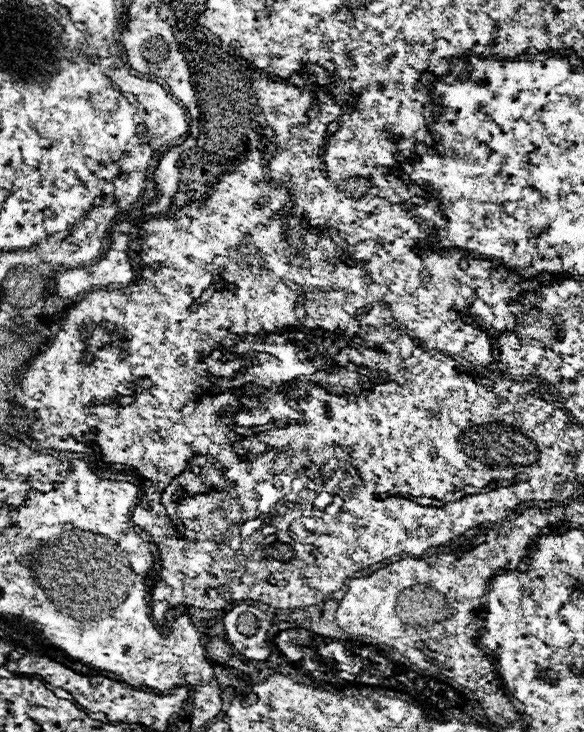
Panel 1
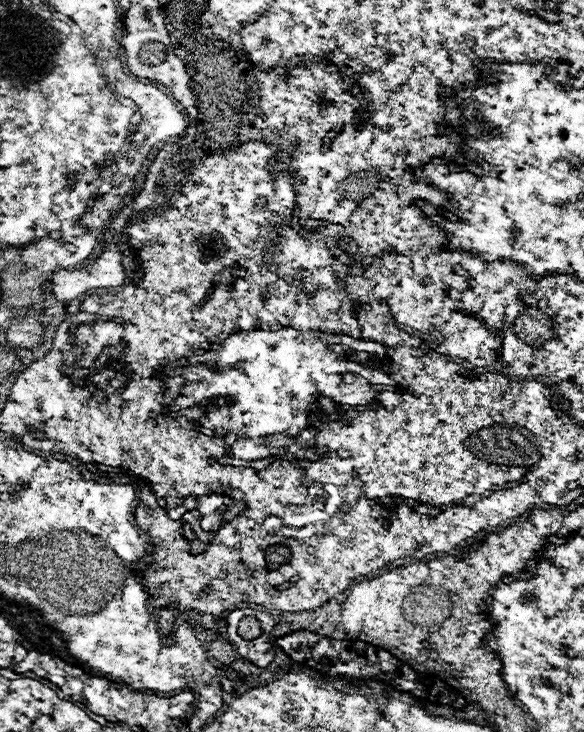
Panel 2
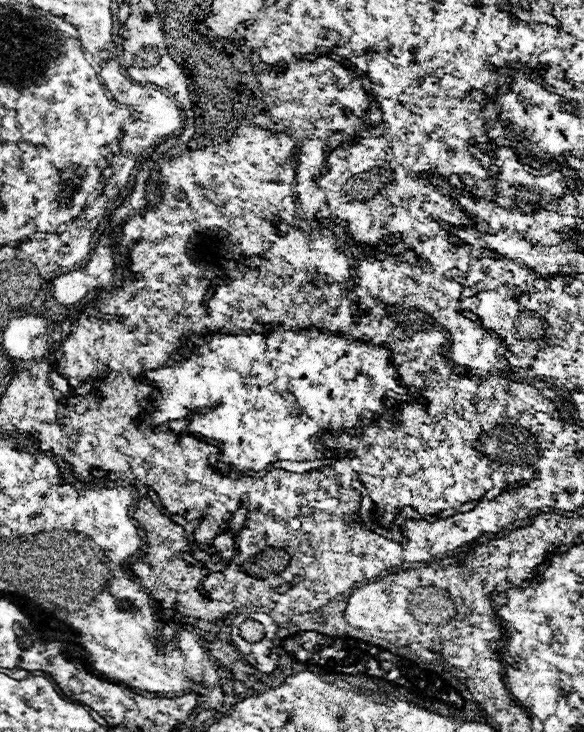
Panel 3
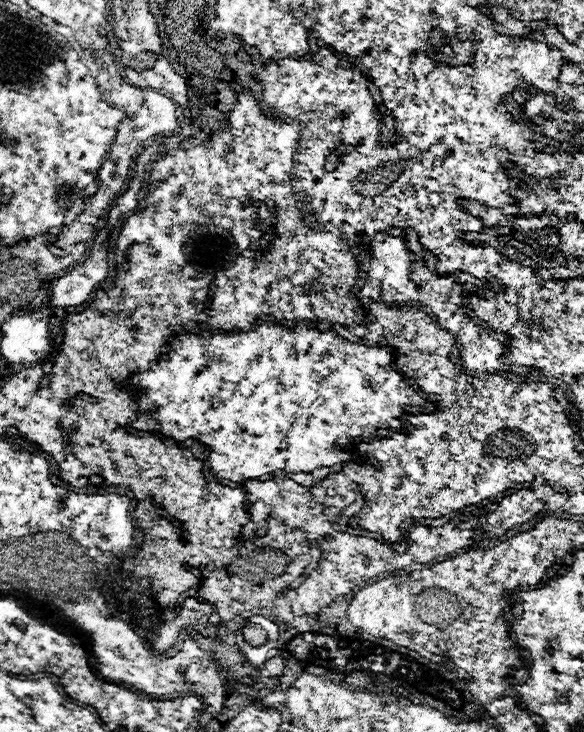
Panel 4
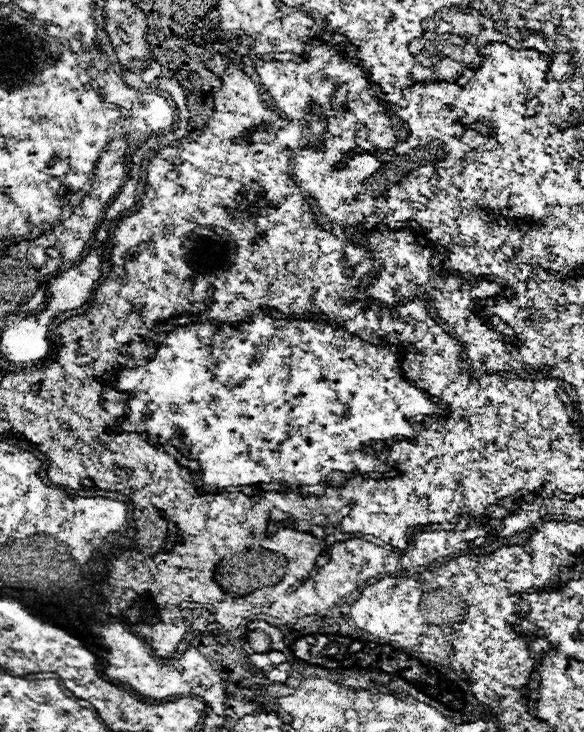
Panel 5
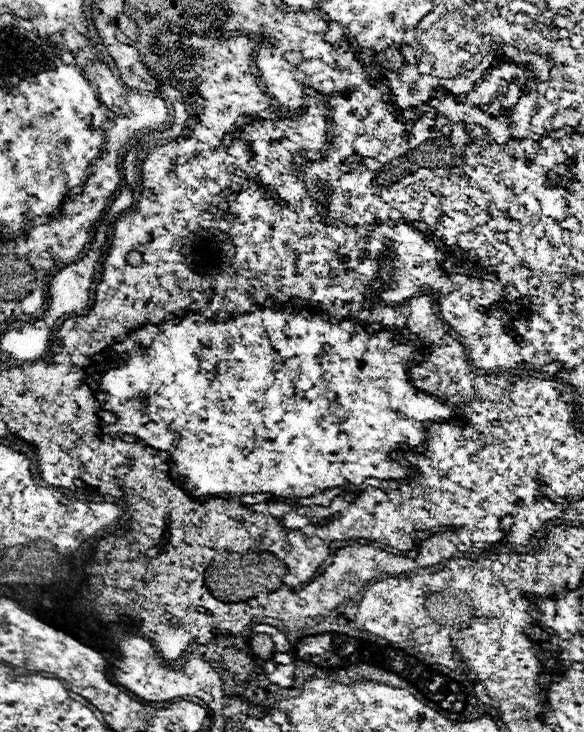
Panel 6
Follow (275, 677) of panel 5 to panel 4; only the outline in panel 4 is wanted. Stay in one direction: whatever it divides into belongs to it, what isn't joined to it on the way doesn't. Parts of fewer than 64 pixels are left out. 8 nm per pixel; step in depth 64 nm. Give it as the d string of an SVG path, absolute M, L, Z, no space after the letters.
M274 658L274 660L268 660L264 666L260 666L258 670L262 672L262 676L268 676L268 678L274 678L274 676L282 676L284 674L284 660L282 658Z

